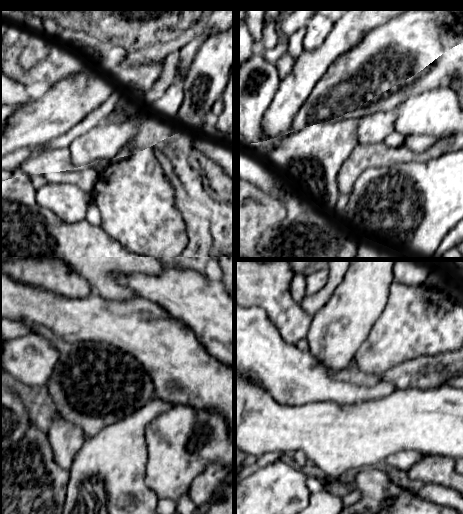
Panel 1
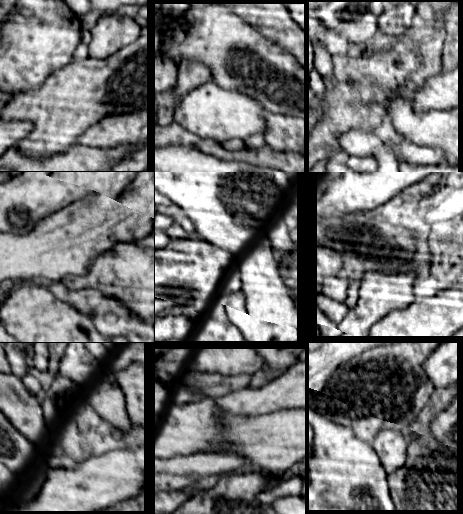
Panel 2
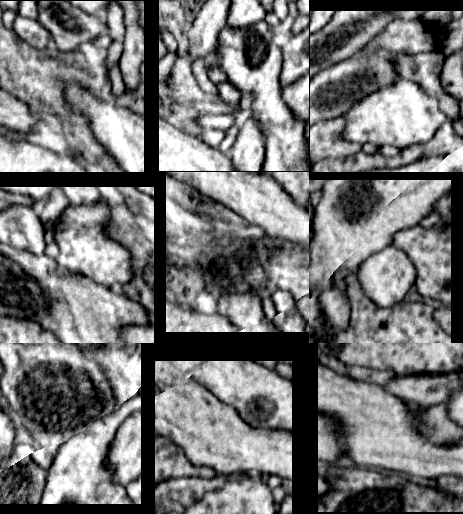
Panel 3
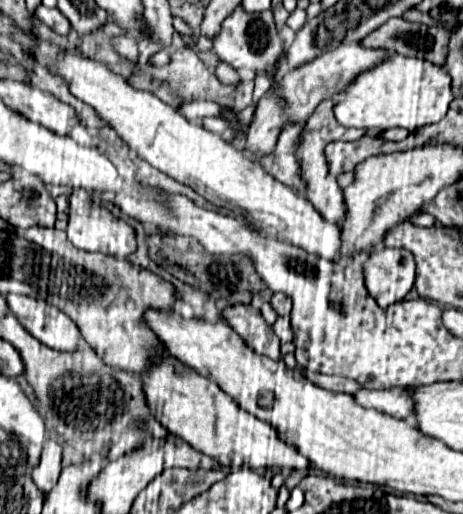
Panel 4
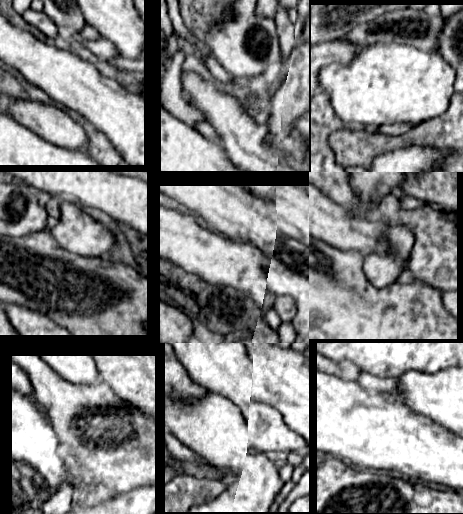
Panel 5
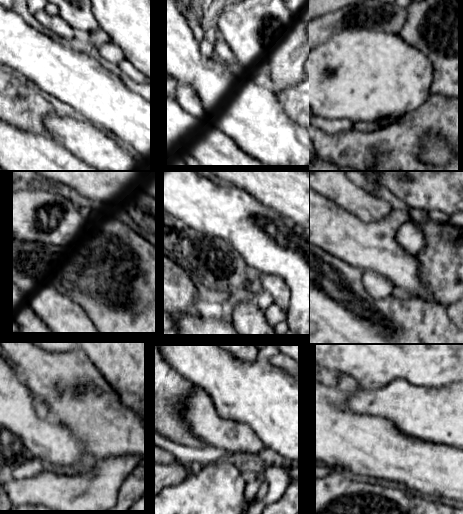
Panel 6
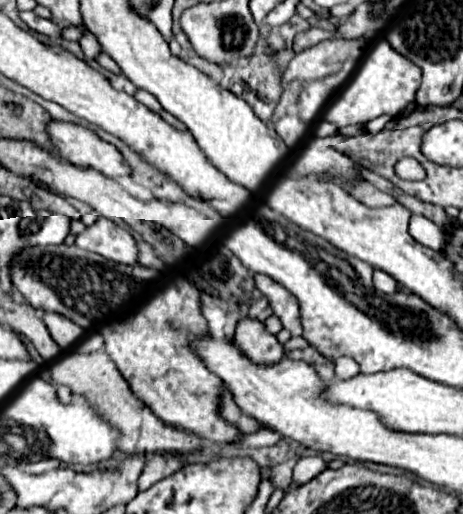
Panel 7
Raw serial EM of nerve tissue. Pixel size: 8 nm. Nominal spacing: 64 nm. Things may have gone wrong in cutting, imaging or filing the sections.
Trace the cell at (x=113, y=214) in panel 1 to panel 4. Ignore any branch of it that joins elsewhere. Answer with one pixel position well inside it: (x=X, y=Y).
(x=92, y=228)

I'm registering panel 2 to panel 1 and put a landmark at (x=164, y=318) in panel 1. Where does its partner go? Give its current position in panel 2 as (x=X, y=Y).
(x=6, y=163)

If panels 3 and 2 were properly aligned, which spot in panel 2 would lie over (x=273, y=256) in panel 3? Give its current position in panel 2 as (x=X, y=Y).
(x=348, y=243)

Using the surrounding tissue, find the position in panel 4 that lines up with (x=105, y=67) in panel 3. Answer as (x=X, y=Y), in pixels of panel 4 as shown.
(x=127, y=57)

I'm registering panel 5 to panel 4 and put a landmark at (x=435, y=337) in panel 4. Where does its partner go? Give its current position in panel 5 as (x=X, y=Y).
(x=430, y=320)

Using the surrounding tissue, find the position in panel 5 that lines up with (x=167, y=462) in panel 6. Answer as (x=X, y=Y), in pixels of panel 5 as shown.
(x=195, y=479)

